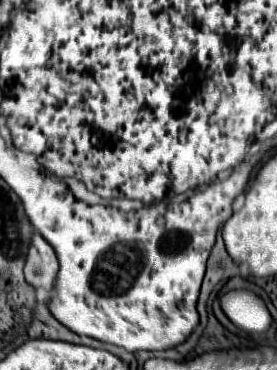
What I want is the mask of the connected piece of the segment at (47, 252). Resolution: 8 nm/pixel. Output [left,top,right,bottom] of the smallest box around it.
[24,233,58,293]

